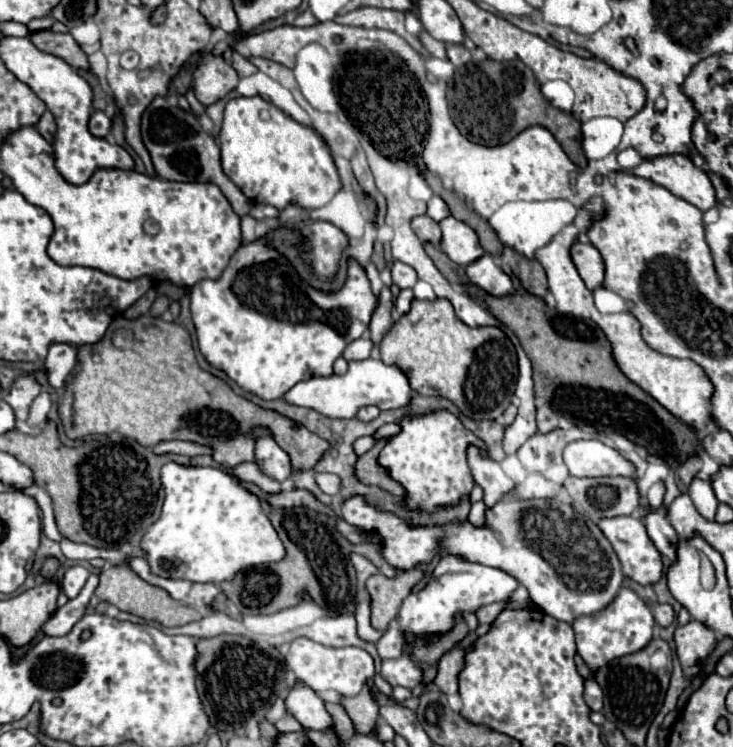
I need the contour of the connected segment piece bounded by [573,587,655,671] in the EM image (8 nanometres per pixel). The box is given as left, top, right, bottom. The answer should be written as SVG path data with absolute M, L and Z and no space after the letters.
M623 587L607 609L595 615L575 619L573 631L577 639L577 653L589 665L589 669L595 671L607 665L615 657L623 657L643 649L653 639L653 627L655 627L655 619L647 603L633 589Z

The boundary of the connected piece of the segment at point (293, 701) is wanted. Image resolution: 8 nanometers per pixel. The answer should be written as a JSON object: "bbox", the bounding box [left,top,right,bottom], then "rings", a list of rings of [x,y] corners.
{"bbox":[285,683,331,729],"rings":[[[295,683],[285,697],[287,711],[305,729],[327,729],[331,727],[331,715],[325,711],[321,697],[303,683]]]}

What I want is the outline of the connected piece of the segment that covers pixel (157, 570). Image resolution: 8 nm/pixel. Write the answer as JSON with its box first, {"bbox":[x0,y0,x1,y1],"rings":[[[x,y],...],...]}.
{"bbox":[141,463,285,583],"rings":[[[167,463],[161,469],[161,483],[165,487],[161,517],[141,539],[141,547],[147,551],[147,561],[155,575],[221,583],[231,581],[245,567],[281,561],[285,557],[283,543],[263,513],[261,501],[227,473],[211,467]]]}

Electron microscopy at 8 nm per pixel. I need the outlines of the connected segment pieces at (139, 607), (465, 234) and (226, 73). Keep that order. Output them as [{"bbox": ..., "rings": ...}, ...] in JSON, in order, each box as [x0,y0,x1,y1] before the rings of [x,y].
[{"bbox":[95,565,201,627],"rings":[[[129,565],[101,569],[99,585],[95,589],[95,597],[119,607],[121,611],[139,615],[139,617],[143,617],[147,621],[157,621],[157,623],[161,623],[165,627],[187,625],[191,621],[199,621],[201,619],[199,611],[195,611],[193,607],[183,607],[183,603],[175,603],[175,599],[171,599],[171,595],[167,595],[167,591],[143,581],[135,571],[129,569]]]},{"bbox":[439,215,485,267],"rings":[[[453,215],[441,219],[439,227],[441,227],[441,233],[443,233],[441,249],[457,265],[465,267],[485,253],[483,247],[479,245],[475,231],[469,225],[465,225],[463,221],[455,219]]]},{"bbox":[193,53,239,107],"rings":[[[203,53],[203,61],[193,73],[193,89],[197,99],[207,107],[223,99],[239,83],[235,69],[223,61],[223,57],[213,57]]]}]

